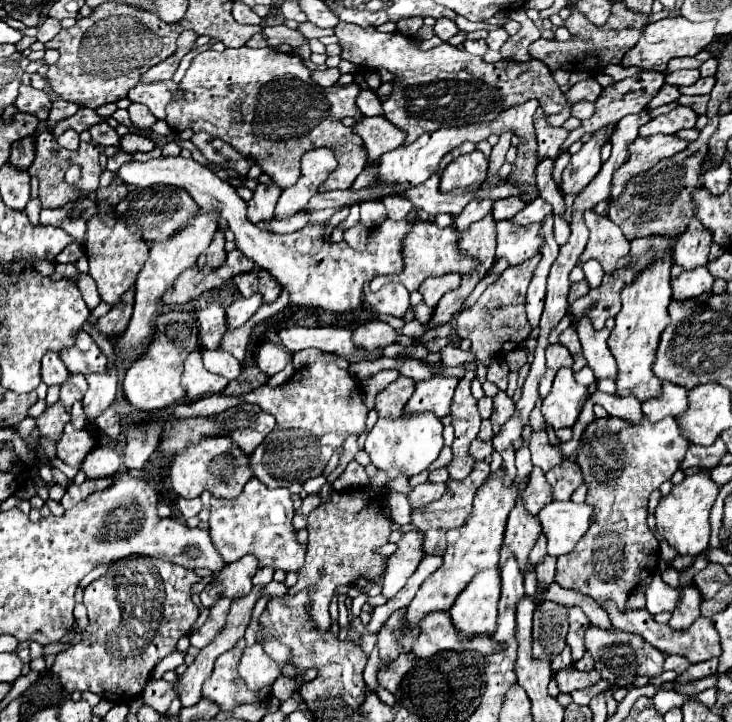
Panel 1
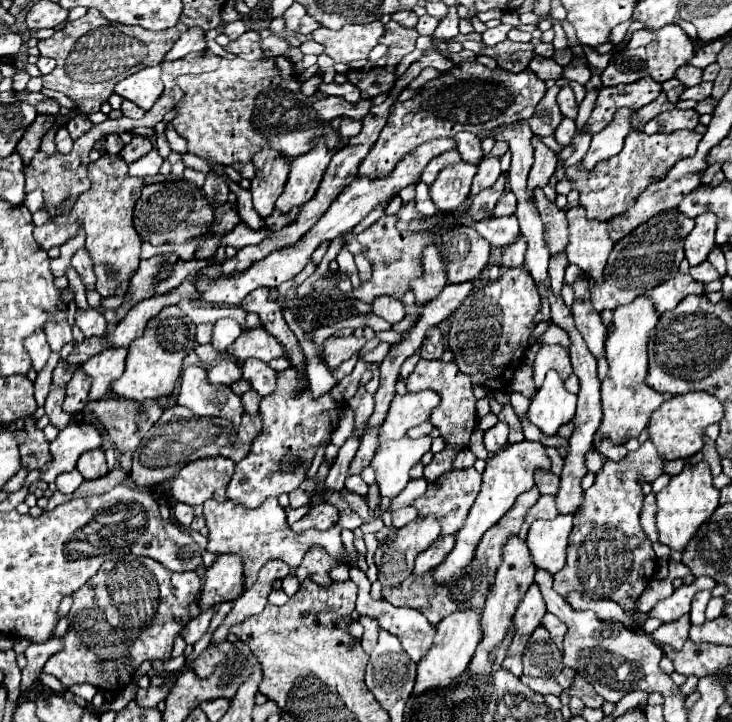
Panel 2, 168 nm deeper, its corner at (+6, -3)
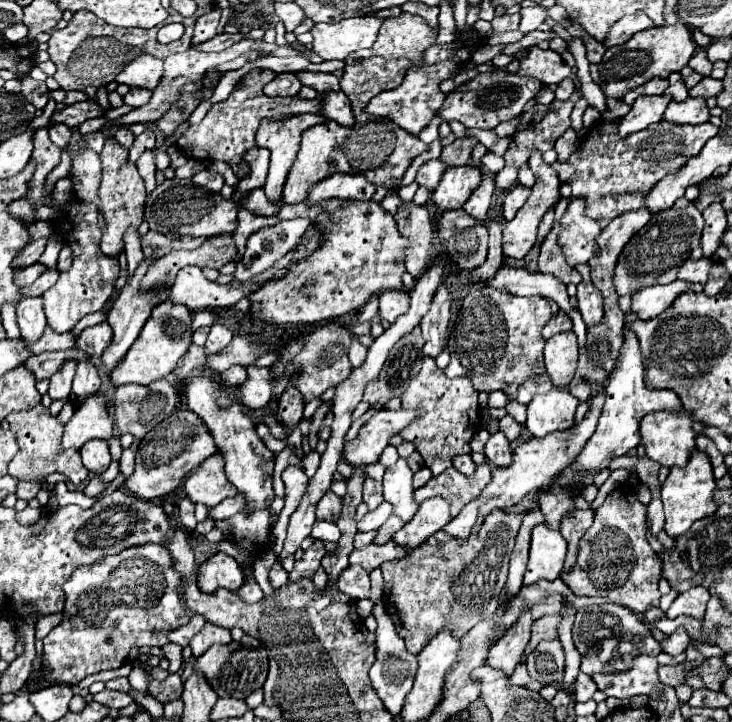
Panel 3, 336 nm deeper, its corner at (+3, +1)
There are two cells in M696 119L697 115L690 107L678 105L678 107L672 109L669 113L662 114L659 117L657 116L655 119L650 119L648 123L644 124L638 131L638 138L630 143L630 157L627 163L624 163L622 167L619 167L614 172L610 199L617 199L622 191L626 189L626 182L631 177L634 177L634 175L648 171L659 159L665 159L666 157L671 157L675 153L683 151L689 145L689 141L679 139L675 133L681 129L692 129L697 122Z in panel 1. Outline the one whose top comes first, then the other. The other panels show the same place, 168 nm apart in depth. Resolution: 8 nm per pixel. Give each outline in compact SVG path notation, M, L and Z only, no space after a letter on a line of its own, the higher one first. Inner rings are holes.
M678 105L669 113L650 119L638 131L638 137L646 139L656 134L675 135L681 129L692 129L697 122L696 119L697 115L690 107Z
M656 134L646 139L638 137L629 146L630 157L627 163L614 172L611 197L617 199L625 190L626 182L640 172L648 171L659 159L671 157L689 145L676 135Z

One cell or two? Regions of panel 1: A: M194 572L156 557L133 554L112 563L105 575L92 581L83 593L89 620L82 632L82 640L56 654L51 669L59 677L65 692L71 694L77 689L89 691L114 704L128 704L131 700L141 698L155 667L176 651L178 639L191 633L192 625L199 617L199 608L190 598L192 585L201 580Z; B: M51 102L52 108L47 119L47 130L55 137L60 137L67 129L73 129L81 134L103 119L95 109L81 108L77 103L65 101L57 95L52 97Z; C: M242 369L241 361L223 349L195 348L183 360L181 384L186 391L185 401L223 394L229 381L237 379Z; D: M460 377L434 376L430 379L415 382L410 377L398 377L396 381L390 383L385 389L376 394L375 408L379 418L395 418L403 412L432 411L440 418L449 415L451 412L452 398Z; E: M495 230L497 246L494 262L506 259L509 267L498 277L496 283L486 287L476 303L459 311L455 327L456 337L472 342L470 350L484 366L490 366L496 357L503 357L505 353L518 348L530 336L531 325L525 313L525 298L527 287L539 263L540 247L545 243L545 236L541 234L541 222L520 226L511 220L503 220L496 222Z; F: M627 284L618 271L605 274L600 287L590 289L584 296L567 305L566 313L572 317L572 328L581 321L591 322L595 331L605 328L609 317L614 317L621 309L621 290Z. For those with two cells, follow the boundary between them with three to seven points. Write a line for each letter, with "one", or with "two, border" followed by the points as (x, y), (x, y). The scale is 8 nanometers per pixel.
A: one
B: two, border (81, 108), (74, 114), (57, 122), (51, 132)
C: two, border (203, 350), (201, 353), (203, 366), (207, 370), (221, 375), (228, 382)
D: two, border (415, 382), (413, 393), (405, 403), (403, 411)
E: two, border (537, 255), (523, 262), (509, 266)
F: one

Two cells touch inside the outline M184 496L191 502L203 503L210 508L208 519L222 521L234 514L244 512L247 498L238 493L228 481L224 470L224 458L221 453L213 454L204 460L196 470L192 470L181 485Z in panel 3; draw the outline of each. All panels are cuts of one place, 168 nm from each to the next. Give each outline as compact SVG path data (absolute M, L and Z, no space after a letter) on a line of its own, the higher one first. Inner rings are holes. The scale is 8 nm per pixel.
M221 453L213 454L204 460L196 470L192 470L181 485L185 488L184 496L191 502L203 503L208 508L214 508L227 497L236 496L238 491L228 481L224 470L224 458Z
M237 493L236 496L227 497L214 508L210 508L208 519L213 521L229 519L234 514L244 512L247 504L247 498L242 493Z

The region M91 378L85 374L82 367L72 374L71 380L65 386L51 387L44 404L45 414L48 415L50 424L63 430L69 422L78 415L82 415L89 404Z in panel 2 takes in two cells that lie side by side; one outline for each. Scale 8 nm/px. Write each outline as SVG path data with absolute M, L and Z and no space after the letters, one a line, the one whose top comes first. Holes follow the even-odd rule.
M82 367L72 374L71 380L67 382L66 397L63 403L63 409L71 415L82 415L87 404L89 404L91 387L91 378L85 374Z
M67 385L51 387L44 404L44 410L46 410L45 414L48 415L50 424L57 426L59 430L66 428L69 422L75 418L74 415L69 414L63 409L66 389Z

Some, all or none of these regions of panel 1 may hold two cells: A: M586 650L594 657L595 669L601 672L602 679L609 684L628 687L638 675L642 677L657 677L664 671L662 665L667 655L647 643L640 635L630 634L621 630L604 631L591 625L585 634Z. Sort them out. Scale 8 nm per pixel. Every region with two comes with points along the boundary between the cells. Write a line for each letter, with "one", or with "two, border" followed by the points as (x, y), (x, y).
A: one

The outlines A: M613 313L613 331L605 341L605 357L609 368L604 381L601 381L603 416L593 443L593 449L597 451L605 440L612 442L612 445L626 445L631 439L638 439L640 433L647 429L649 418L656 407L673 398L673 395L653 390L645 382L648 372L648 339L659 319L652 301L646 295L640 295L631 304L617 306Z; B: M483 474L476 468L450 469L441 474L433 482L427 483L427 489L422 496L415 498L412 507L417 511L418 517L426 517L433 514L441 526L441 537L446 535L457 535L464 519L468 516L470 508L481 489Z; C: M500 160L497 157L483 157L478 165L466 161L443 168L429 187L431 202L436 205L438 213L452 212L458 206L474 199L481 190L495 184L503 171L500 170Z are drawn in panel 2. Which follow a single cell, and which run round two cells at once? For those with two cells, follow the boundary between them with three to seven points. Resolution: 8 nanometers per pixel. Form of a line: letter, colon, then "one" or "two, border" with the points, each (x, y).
A: one
B: one
C: two, border (477, 165), (470, 184), (469, 199)

